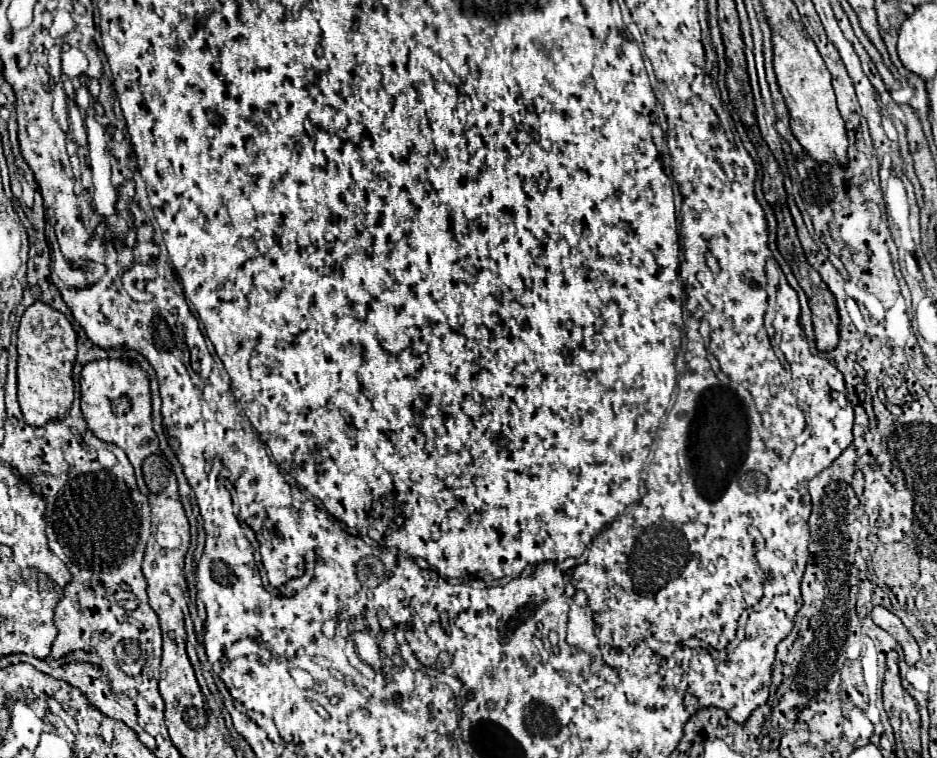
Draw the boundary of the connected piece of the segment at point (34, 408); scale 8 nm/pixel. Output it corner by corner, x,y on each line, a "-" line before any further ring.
45,302
31,304
17,332
17,397
25,423
41,427
51,418
63,418
73,404
73,366
77,356
75,332
65,314

